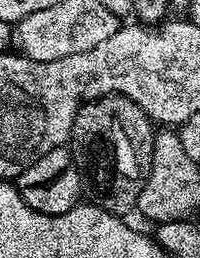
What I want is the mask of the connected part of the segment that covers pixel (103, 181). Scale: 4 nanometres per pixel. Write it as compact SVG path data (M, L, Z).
M98 97L80 107L77 119L73 119L69 148L83 176L86 196L94 204L120 215L136 208L141 188L139 180L151 167L156 132L151 116L128 97Z

